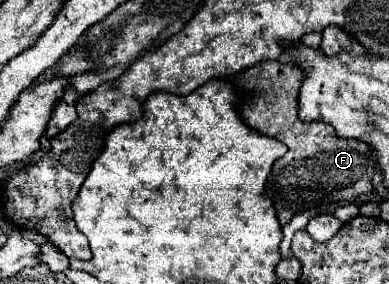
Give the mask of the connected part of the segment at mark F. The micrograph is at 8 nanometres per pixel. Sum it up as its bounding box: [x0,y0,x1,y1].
[236,60,372,226]

